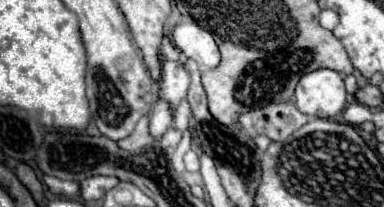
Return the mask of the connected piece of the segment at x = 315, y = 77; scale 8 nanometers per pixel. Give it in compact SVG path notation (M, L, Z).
M331 69L307 73L295 89L295 105L309 117L335 117L347 107L343 75Z

